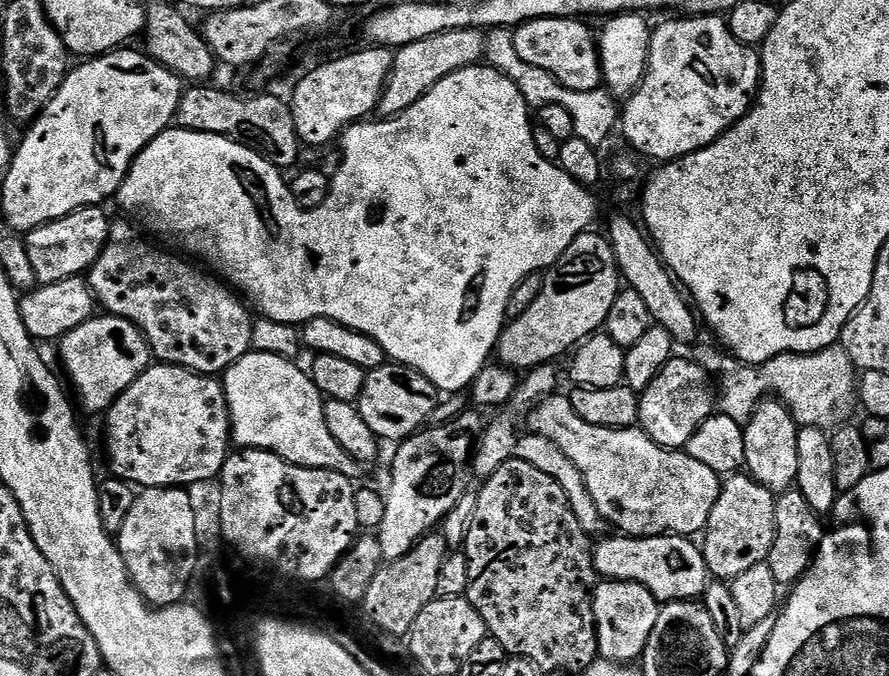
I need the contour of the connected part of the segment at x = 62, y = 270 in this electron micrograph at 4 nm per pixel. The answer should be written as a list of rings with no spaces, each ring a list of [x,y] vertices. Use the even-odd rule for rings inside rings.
[[[100,206],[80,208],[77,212],[51,220],[49,224],[27,233],[30,263],[34,266],[34,274],[40,284],[53,284],[71,276],[84,276],[89,268],[95,266],[108,244],[110,219],[104,210]]]

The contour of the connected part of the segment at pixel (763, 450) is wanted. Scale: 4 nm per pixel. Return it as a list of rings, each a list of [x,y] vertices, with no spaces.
[[[765,398],[756,405],[752,417],[743,425],[747,475],[754,477],[774,494],[791,492],[798,478],[798,434],[800,428],[790,410],[781,400]]]

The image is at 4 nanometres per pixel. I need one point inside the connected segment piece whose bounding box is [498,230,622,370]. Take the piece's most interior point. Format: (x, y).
(577, 293)

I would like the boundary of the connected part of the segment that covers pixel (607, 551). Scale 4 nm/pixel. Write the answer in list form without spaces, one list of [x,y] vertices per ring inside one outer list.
[[[612,534],[609,540],[595,545],[592,557],[597,577],[605,580],[632,580],[646,586],[650,594],[661,604],[675,600],[699,601],[708,589],[710,573],[701,545],[687,536],[642,536]]]

